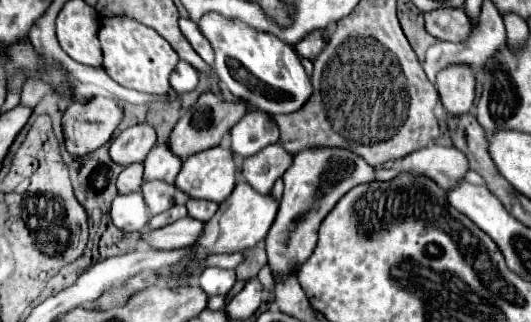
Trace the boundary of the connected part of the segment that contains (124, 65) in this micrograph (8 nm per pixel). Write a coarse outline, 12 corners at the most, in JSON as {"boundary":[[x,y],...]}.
{"boundary":[[101,18],[103,68],[117,84],[169,92],[179,56],[155,30]]}

